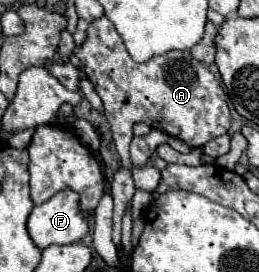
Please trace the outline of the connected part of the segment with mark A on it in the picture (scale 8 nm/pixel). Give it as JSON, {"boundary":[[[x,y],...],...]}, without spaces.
{"boundary":[[[107,17],[89,23],[85,41],[77,45],[73,53],[81,59],[81,67],[87,79],[95,85],[105,105],[105,117],[111,125],[113,141],[121,157],[123,169],[119,169],[111,181],[111,195],[115,199],[113,243],[121,247],[121,219],[129,209],[135,193],[135,185],[129,173],[129,143],[133,139],[133,125],[145,123],[185,141],[189,147],[203,147],[207,139],[221,137],[231,129],[227,95],[213,73],[195,61],[189,51],[169,51],[145,63],[135,63],[129,57],[115,25]]]}

